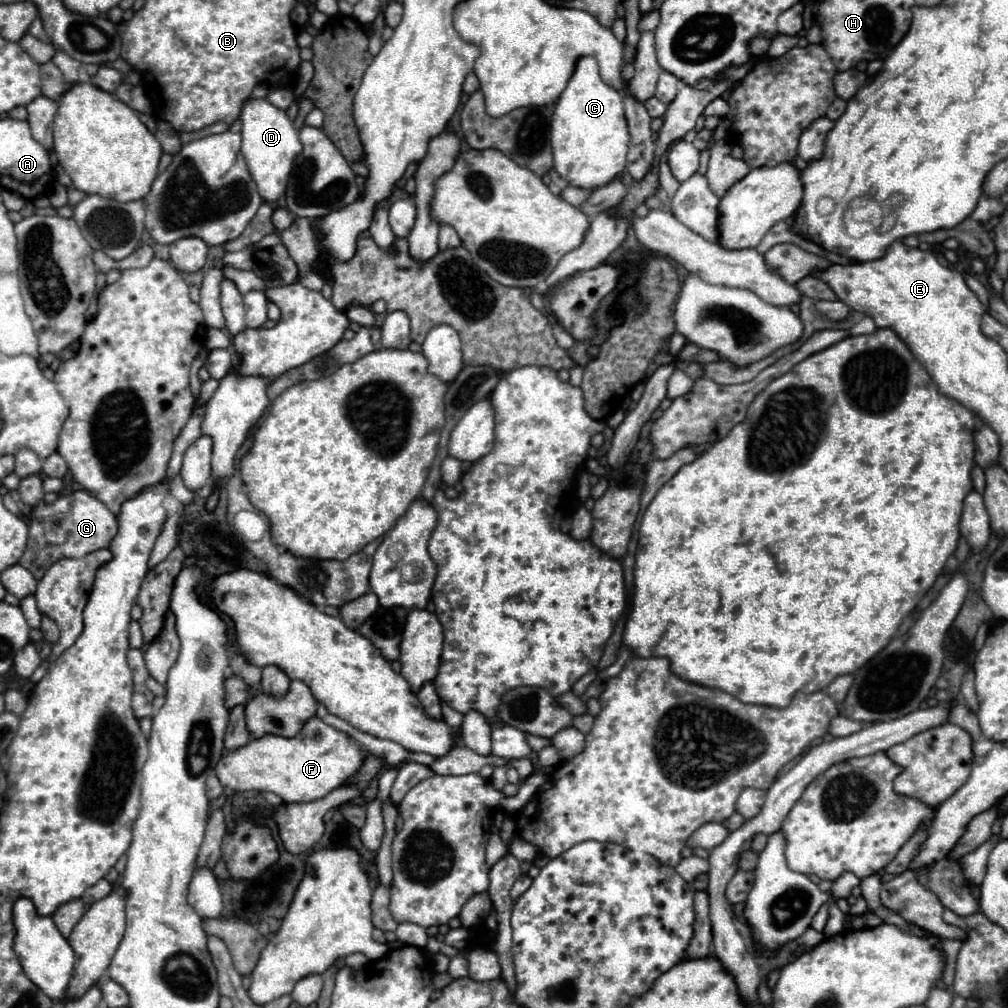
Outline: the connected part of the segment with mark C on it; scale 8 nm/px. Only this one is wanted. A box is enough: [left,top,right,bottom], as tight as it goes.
[550,57,630,189]

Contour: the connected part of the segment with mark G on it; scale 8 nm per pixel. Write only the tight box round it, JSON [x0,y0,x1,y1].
[20,489,118,579]

